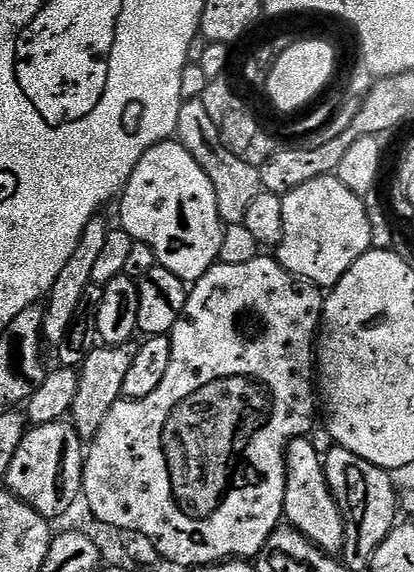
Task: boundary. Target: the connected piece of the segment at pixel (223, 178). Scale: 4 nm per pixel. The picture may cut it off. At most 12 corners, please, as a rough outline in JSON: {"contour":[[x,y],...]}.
{"contour":[[181,102],[175,137],[210,176],[221,223],[241,225],[260,167],[222,144],[206,104]]}

